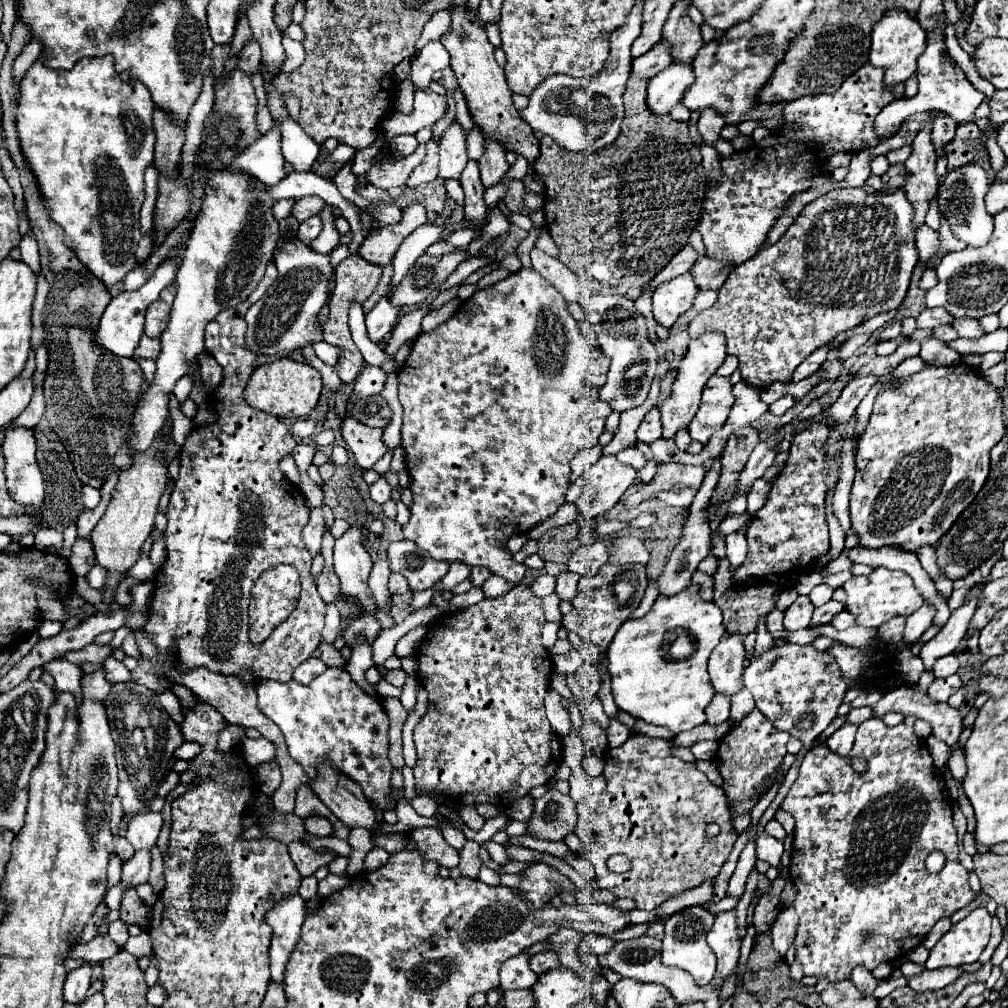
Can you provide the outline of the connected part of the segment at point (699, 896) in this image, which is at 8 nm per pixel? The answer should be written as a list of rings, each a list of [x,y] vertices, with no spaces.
[[[704,882],[704,884],[700,884],[700,886],[694,888],[694,890],[688,890],[688,892],[680,894],[680,896],[674,896],[674,898],[666,900],[666,902],[660,906],[660,910],[664,912],[662,920],[664,920],[666,916],[672,916],[674,912],[678,912],[678,910],[682,910],[682,908],[696,906],[696,904],[704,904],[704,902],[710,900],[710,898],[712,898],[712,882]]]

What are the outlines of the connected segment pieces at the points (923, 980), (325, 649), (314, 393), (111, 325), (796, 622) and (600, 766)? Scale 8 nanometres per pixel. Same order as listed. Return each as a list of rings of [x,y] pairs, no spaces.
[[[954,966],[936,968],[936,970],[924,970],[912,978],[908,978],[908,986],[916,992],[928,992],[928,990],[940,990],[954,982],[962,970]]]
[[[320,644],[318,646],[320,648],[320,652],[322,652],[322,656],[320,656],[320,660],[322,662],[326,662],[326,666],[328,668],[344,668],[344,658],[340,656],[340,652],[334,648],[334,646],[328,646],[328,644]]]
[[[280,358],[270,364],[262,364],[252,372],[248,386],[244,390],[244,398],[256,410],[268,412],[278,418],[294,420],[294,418],[308,416],[316,408],[320,390],[322,390],[322,378],[314,366],[300,364],[290,358]]]
[[[184,249],[180,250],[175,257],[166,260],[164,264],[160,264],[154,272],[154,276],[142,288],[132,290],[132,292],[124,290],[110,300],[110,304],[106,306],[106,310],[100,318],[100,326],[98,326],[96,336],[94,336],[96,348],[108,350],[110,354],[116,354],[116,356],[128,356],[128,358],[134,354],[134,350],[138,348],[138,342],[144,334],[144,314],[148,308],[148,302],[157,300],[160,296],[160,290],[164,290],[164,286],[168,286],[168,282],[174,282],[176,266],[178,266],[183,251]]]
[[[798,596],[796,602],[784,612],[784,628],[786,630],[804,630],[810,624],[812,618],[812,602],[808,596]]]
[[[586,754],[584,760],[582,760],[582,768],[584,768],[584,772],[586,772],[588,776],[596,778],[596,776],[600,776],[602,770],[604,770],[604,760],[602,760],[602,756]]]

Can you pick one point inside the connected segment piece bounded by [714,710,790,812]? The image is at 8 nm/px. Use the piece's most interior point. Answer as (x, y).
(753, 750)

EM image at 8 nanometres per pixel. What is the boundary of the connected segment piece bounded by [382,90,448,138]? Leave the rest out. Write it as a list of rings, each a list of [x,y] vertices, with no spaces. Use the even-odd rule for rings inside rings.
[[[416,90],[412,114],[396,120],[384,120],[382,130],[388,138],[400,136],[400,134],[416,134],[420,128],[432,126],[434,122],[444,118],[446,108],[448,108],[446,96],[440,96],[432,90]]]

